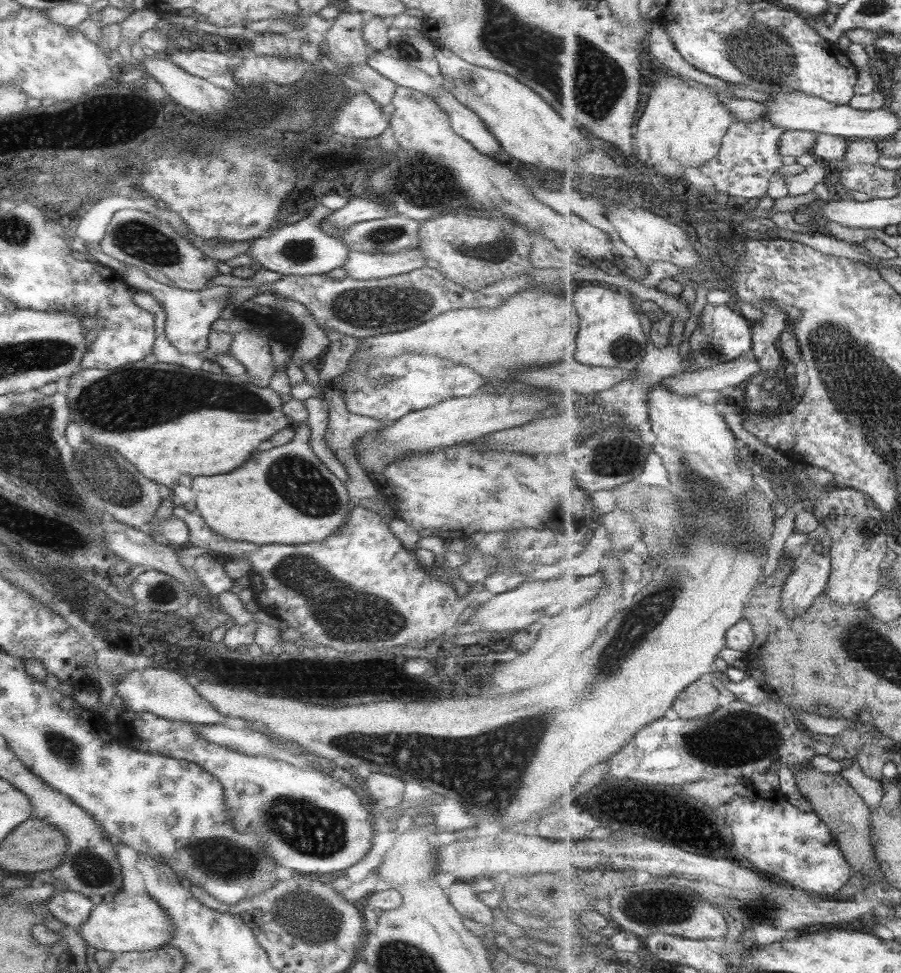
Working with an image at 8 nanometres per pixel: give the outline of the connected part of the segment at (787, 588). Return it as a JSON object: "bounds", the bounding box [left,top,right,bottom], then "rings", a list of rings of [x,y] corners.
{"bounds":[783,549,832,618],"rings":[[[808,549],[799,558],[783,584],[784,614],[795,618],[805,614],[828,585],[832,562],[829,557]]]}

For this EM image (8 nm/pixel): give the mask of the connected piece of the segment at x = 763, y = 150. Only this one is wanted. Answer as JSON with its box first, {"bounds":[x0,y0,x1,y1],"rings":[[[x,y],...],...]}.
{"bounds":[700,115,786,198],"rings":[[[768,115],[753,122],[734,122],[725,135],[720,153],[700,170],[713,180],[714,186],[729,196],[763,198],[767,196],[773,174],[783,166],[780,140],[785,132],[786,128],[773,124]]]}

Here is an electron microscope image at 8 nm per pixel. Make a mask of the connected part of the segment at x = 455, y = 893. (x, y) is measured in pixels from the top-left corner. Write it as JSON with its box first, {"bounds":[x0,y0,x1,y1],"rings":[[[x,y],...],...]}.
{"bounds":[445,882,492,928],"rings":[[[453,882],[447,889],[445,889],[445,892],[449,904],[453,906],[453,908],[462,916],[463,919],[468,918],[474,920],[478,924],[487,924],[486,928],[489,928],[490,924],[492,923],[490,908],[481,903],[471,882]]]}

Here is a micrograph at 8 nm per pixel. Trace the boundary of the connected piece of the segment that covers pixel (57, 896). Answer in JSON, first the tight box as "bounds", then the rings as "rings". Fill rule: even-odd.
{"bounds":[45,890,93,930],"rings":[[[71,890],[55,891],[45,902],[48,911],[58,921],[75,930],[85,922],[93,905],[87,896]]]}

